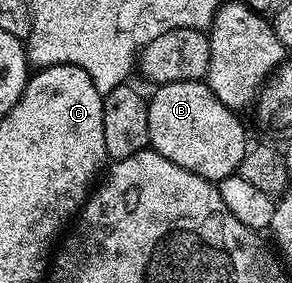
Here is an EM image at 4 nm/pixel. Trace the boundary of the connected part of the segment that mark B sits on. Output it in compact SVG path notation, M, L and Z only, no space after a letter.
M198 80L162 84L148 100L150 138L153 152L170 158L178 166L198 174L204 180L219 182L239 169L250 147L244 124L237 113Z

